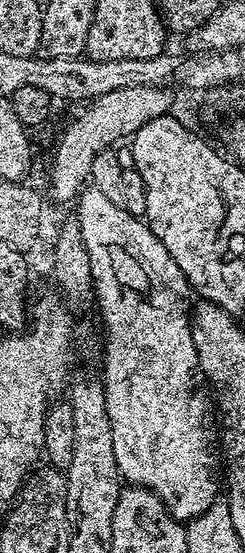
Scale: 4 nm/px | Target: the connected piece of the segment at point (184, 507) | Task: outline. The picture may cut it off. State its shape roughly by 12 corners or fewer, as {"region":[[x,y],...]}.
{"region":[[93,185],[93,265],[120,468],[180,524],[221,506],[187,286]]}

